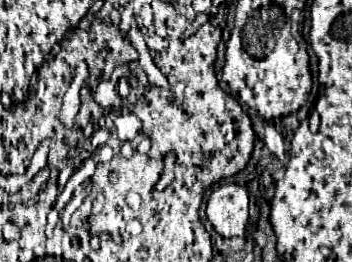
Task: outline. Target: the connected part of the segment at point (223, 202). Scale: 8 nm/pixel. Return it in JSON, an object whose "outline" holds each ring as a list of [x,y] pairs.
{"outline":[[[237,183],[220,185],[206,207],[208,221],[222,237],[242,237],[248,223],[248,191]]]}

